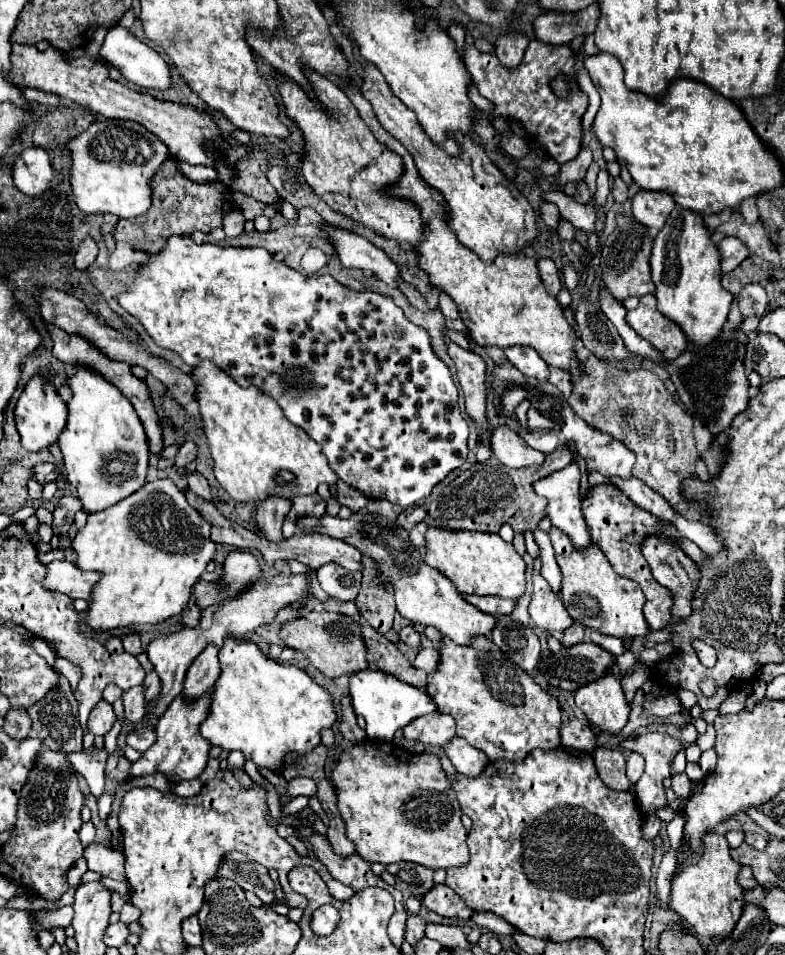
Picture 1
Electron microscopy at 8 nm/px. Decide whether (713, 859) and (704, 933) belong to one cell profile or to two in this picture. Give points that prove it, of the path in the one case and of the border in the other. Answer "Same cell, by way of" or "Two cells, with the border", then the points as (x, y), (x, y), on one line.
Same cell, by way of (713, 910)

